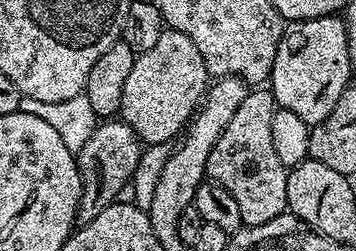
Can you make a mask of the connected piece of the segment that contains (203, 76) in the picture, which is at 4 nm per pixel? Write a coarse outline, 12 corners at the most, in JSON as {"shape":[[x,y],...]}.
{"shape":[[193,38],[135,57],[121,119],[144,145],[187,127],[208,87]]}

